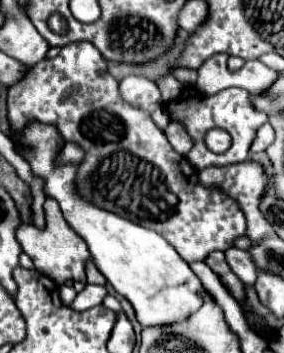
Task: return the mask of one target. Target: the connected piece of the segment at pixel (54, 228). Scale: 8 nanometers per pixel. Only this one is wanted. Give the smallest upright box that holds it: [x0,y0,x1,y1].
[16,199,90,285]

